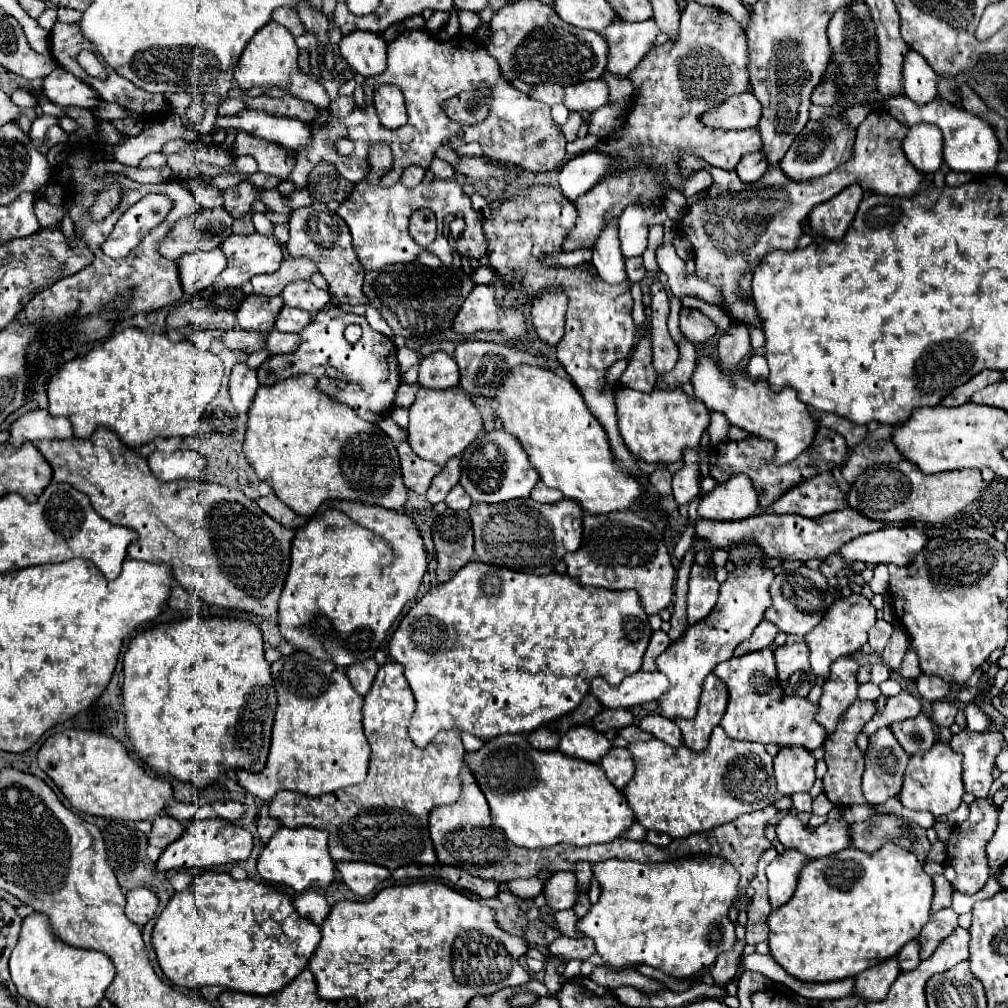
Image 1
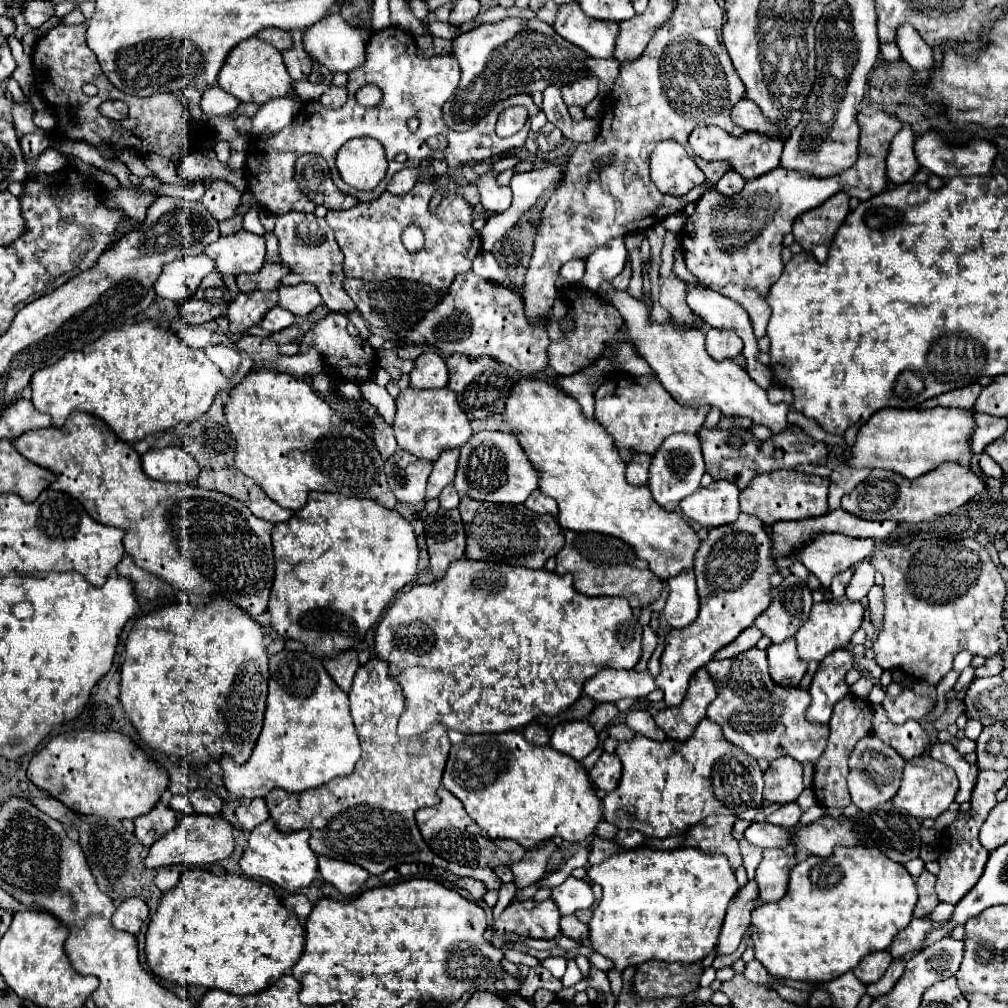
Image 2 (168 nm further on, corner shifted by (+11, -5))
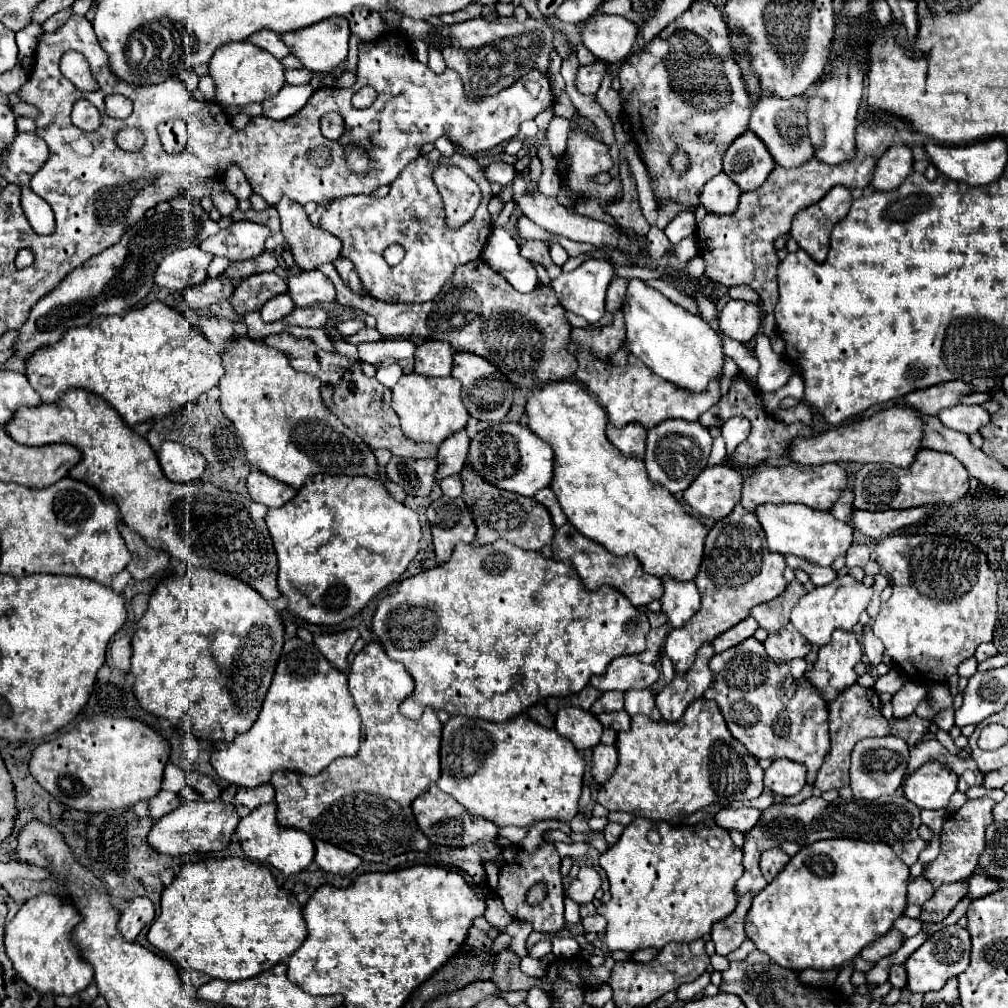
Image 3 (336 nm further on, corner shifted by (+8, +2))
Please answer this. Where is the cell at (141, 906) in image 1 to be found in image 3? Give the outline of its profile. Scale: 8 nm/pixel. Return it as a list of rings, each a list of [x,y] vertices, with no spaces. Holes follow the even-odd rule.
[[[135,897],[131,903],[121,911],[119,919],[119,931],[125,939],[135,941],[137,935],[145,925],[149,925],[155,917],[155,907],[149,897]]]

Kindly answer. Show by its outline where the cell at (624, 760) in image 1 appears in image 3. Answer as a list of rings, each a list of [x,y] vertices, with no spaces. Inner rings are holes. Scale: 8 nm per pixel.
[[[599,743],[593,749],[593,769],[591,769],[591,773],[593,773],[595,783],[603,785],[603,783],[607,783],[611,779],[611,775],[617,769],[617,759],[619,759],[619,755],[617,755],[613,745]]]

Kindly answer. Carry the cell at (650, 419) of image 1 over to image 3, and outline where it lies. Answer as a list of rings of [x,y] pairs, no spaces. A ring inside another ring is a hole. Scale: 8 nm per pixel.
[[[621,311],[613,315],[613,323],[609,327],[571,331],[571,339],[581,343],[581,351],[577,353],[578,368],[575,377],[583,385],[587,385],[587,389],[597,397],[599,405],[607,409],[609,421],[615,427],[625,427],[627,423],[639,423],[645,429],[653,429],[667,419],[697,421],[701,413],[705,413],[721,399],[719,383],[709,383],[709,387],[701,395],[689,395],[689,391],[681,391],[679,387],[665,383],[665,379],[661,379],[659,375],[653,375],[653,371],[649,371],[649,367],[645,367],[645,363],[641,363],[641,359],[631,355],[629,350],[625,360],[625,353],[623,357],[623,352],[626,352],[623,345],[625,336],[626,326]],[[609,347],[611,351],[607,351]],[[613,349],[616,349],[615,353]]]

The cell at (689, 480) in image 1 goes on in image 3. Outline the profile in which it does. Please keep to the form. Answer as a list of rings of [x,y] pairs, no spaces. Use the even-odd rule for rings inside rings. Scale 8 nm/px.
[[[669,419],[665,423],[659,423],[657,427],[653,427],[653,431],[647,431],[645,467],[647,467],[649,479],[655,485],[665,487],[669,493],[685,491],[697,479],[697,475],[707,467],[711,443],[713,443],[713,437],[705,427],[701,427],[699,421]]]

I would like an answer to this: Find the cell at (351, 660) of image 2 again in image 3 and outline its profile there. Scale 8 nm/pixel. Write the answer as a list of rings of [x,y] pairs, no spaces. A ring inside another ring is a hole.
[[[349,629],[343,633],[321,633],[321,635],[315,635],[315,645],[335,669],[347,673],[349,671],[347,657],[357,639],[359,639],[359,633],[355,629]]]

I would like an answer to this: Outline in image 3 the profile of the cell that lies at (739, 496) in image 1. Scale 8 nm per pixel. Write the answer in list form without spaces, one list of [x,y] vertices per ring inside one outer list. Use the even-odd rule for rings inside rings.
[[[719,463],[715,467],[707,467],[689,491],[683,493],[683,499],[691,509],[709,519],[727,517],[733,507],[739,503],[743,487],[743,477],[731,467]]]

